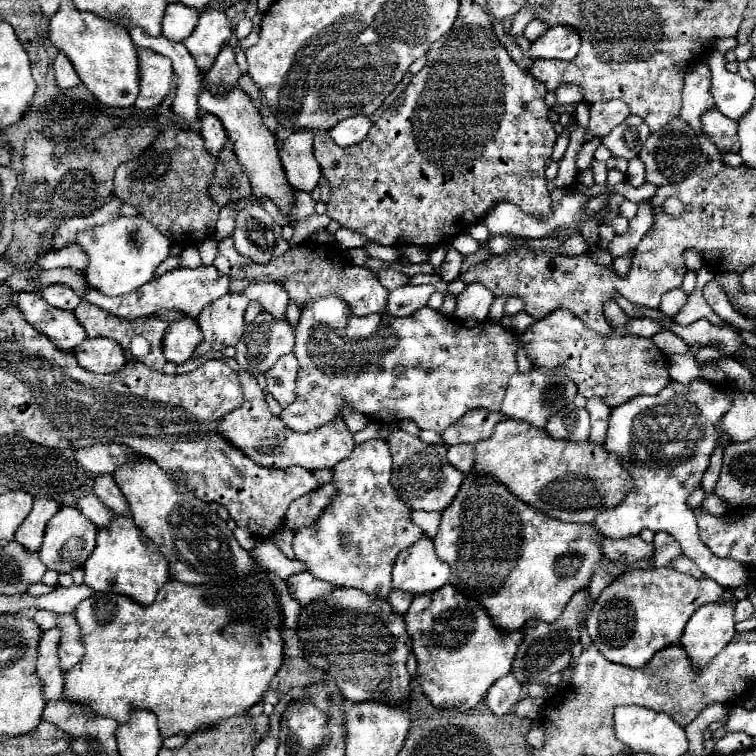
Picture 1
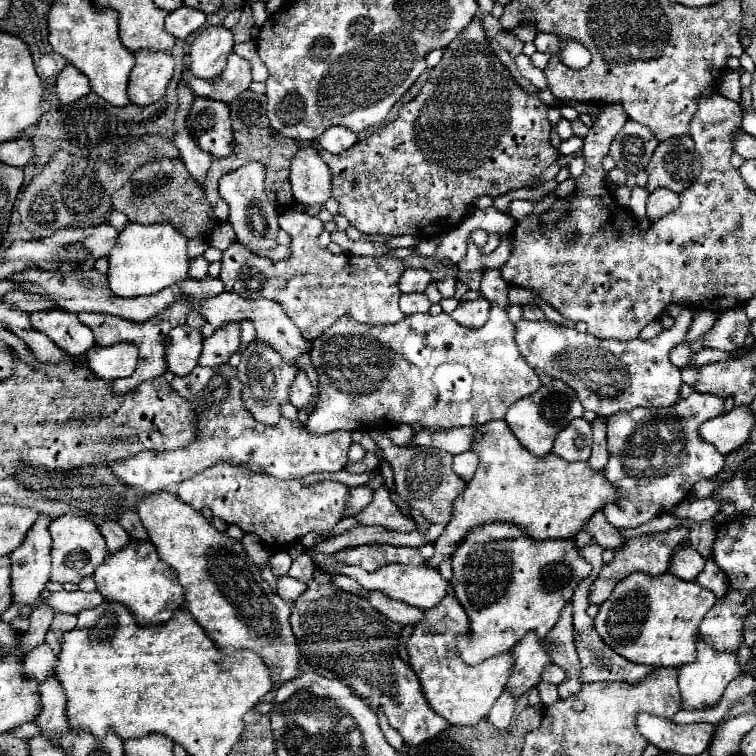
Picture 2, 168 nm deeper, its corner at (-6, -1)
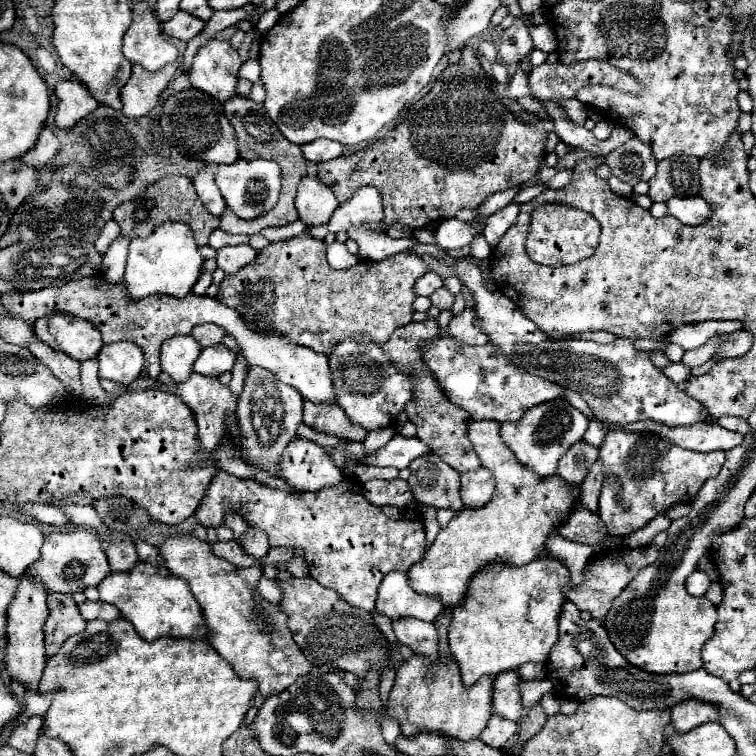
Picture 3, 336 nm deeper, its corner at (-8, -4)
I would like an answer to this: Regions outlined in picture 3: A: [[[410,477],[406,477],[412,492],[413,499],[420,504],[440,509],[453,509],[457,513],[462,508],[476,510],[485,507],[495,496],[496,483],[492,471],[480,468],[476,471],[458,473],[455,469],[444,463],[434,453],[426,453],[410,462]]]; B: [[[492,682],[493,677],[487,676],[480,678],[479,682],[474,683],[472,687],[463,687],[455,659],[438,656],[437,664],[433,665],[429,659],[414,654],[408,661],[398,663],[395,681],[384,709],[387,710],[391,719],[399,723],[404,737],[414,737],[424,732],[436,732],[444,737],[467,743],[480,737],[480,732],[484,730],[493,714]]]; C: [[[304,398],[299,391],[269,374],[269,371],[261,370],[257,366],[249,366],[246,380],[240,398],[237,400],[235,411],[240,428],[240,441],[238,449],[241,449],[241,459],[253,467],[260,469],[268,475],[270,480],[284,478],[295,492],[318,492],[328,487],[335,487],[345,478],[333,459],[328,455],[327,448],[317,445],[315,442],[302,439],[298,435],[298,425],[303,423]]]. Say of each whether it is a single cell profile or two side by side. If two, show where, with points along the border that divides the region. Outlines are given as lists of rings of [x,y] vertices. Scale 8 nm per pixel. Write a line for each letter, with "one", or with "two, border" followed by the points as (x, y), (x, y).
A: two, border (461, 474), (459, 492), (463, 507)
B: one
C: two, border (298, 436), (282, 453), (280, 471), (283, 477)

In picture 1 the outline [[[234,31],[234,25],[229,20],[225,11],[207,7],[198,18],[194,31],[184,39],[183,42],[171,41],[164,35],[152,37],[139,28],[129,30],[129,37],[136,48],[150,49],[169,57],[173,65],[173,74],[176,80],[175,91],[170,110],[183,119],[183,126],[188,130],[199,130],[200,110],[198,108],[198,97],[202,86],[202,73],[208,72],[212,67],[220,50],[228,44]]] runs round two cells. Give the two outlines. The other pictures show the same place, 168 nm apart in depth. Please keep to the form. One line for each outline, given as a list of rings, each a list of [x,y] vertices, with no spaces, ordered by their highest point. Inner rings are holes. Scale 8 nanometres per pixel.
[[[207,7],[198,18],[194,31],[183,43],[201,73],[208,72],[220,50],[228,44],[234,25],[225,11]]]
[[[132,28],[129,32],[129,37],[132,39],[133,44],[136,48],[150,49],[159,53],[160,55],[165,55],[169,57],[170,62],[173,65],[173,74],[176,80],[175,91],[173,95],[173,100],[170,106],[170,110],[178,117],[183,119],[183,126],[188,130],[199,130],[199,118],[200,110],[198,108],[198,97],[202,86],[202,73],[198,71],[196,67],[196,62],[192,55],[186,49],[183,42],[171,41],[164,35],[159,35],[157,37],[152,37],[147,35],[144,31],[139,28]]]

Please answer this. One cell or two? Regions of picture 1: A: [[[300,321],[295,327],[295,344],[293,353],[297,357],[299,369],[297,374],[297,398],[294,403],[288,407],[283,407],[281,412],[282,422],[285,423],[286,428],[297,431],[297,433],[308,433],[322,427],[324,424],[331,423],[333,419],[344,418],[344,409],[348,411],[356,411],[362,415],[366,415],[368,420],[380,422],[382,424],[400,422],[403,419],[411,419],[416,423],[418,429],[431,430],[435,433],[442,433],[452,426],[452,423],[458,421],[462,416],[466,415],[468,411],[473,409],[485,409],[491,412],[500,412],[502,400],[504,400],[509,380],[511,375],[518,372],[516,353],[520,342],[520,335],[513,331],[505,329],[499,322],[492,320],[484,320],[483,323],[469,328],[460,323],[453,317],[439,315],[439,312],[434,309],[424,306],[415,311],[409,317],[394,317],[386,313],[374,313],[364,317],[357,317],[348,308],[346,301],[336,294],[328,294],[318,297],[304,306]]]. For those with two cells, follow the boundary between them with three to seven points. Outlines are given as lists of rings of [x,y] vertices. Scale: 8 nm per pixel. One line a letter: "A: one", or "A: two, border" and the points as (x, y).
A: one

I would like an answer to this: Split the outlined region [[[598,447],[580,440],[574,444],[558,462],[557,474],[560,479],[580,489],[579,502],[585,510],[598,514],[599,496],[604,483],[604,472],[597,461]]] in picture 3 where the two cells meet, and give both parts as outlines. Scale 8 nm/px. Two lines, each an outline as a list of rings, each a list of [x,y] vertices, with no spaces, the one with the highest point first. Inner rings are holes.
[[[580,440],[560,458],[558,477],[574,489],[580,489],[591,471],[592,464],[597,461],[597,451],[598,447]]]
[[[596,461],[592,464],[591,471],[580,488],[579,502],[581,502],[585,510],[598,514],[599,496],[604,480],[604,472],[601,470],[601,464]]]

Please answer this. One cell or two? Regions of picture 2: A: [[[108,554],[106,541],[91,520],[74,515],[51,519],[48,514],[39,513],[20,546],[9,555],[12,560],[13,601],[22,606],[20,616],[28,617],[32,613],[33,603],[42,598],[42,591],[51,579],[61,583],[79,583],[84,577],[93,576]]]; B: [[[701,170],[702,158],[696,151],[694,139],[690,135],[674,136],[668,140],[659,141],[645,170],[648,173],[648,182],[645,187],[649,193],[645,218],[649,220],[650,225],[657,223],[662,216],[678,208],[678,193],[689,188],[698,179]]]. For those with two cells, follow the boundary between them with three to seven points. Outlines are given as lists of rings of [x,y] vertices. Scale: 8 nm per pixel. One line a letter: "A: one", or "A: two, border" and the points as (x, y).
A: two, border (51, 519), (48, 527), (51, 540), (51, 578)
B: two, border (649, 193), (658, 187), (667, 187), (677, 193)

